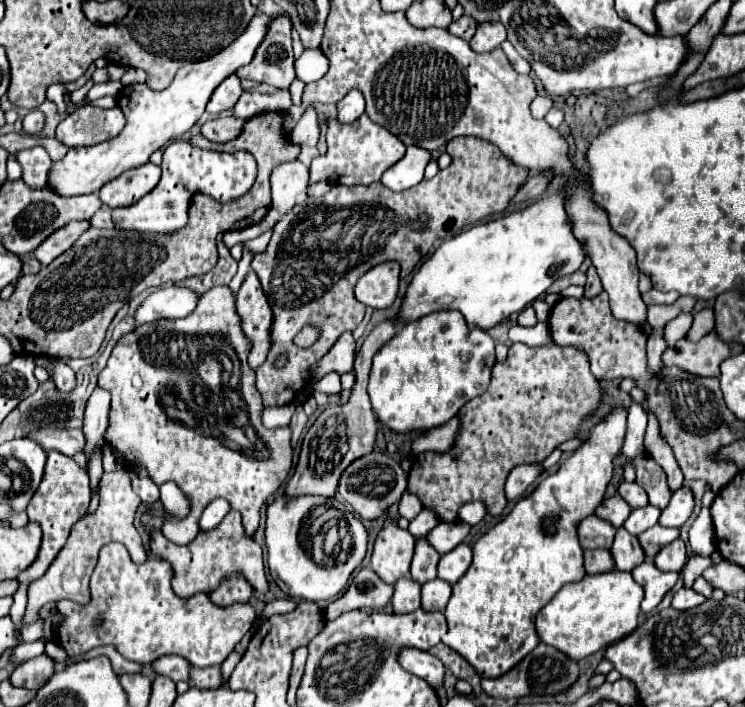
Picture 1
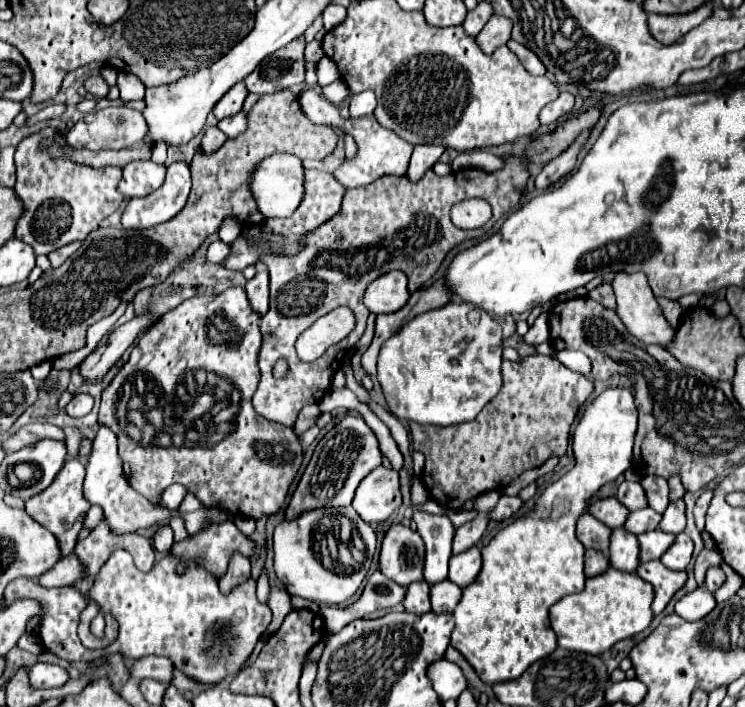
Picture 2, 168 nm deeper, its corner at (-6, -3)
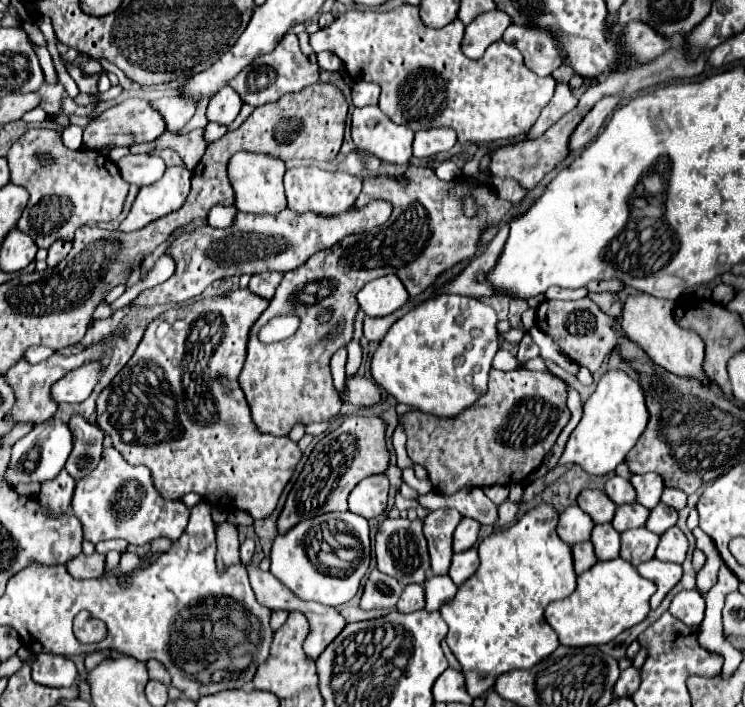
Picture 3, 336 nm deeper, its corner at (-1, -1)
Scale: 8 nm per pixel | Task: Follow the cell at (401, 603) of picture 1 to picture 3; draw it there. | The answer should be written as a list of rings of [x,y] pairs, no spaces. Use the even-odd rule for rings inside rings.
[[[409,584],[405,586],[399,602],[397,602],[397,610],[399,612],[415,612],[425,608],[425,592],[423,586],[419,584]]]

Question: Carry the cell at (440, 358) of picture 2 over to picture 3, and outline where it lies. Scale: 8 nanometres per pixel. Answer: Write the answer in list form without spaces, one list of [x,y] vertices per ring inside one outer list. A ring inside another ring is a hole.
[[[443,294],[419,304],[389,328],[371,358],[371,376],[399,404],[415,406],[419,412],[437,418],[455,418],[487,392],[491,362],[499,350],[497,338],[497,314],[491,306],[477,298]]]

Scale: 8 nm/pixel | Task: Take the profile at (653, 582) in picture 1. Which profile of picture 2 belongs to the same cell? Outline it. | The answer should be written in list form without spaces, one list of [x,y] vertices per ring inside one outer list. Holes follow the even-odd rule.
[[[652,560],[646,564],[638,566],[638,576],[646,582],[650,582],[654,586],[654,602],[652,602],[652,610],[654,614],[660,614],[666,604],[670,602],[670,598],[684,586],[686,582],[686,572],[676,572],[666,568],[660,560]]]

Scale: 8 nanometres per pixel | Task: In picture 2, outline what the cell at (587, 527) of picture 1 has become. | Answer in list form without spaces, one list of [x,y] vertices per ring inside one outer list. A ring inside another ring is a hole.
[[[584,512],[576,524],[576,536],[584,544],[584,548],[594,548],[600,552],[608,550],[610,544],[610,528],[604,526],[600,520],[592,518],[592,514]]]

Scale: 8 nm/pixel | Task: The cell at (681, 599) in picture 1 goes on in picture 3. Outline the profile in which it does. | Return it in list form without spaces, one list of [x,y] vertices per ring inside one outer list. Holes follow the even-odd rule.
[[[681,590],[673,598],[669,612],[681,622],[689,626],[697,626],[703,622],[703,616],[705,616],[705,598],[699,590]]]

